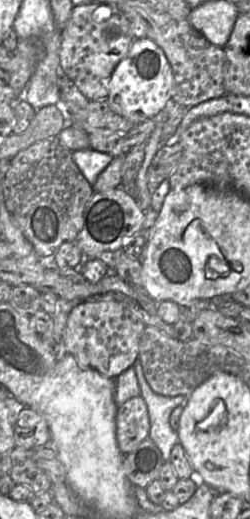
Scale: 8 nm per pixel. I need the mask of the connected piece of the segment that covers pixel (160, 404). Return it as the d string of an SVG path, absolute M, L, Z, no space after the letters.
M139 359L133 367L140 386L140 395L144 398L148 408L149 438L160 449L163 460L168 461L172 448L179 443L178 432L170 426L170 415L177 406L186 402L188 396L164 396L156 393L147 382Z

